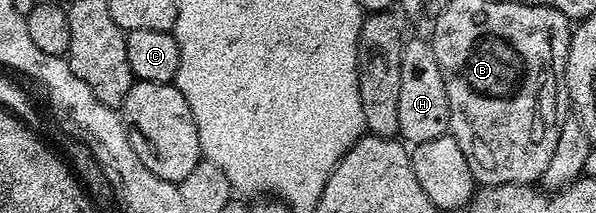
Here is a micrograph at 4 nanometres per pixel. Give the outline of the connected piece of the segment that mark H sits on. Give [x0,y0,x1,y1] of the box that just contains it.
[398,38,450,145]

